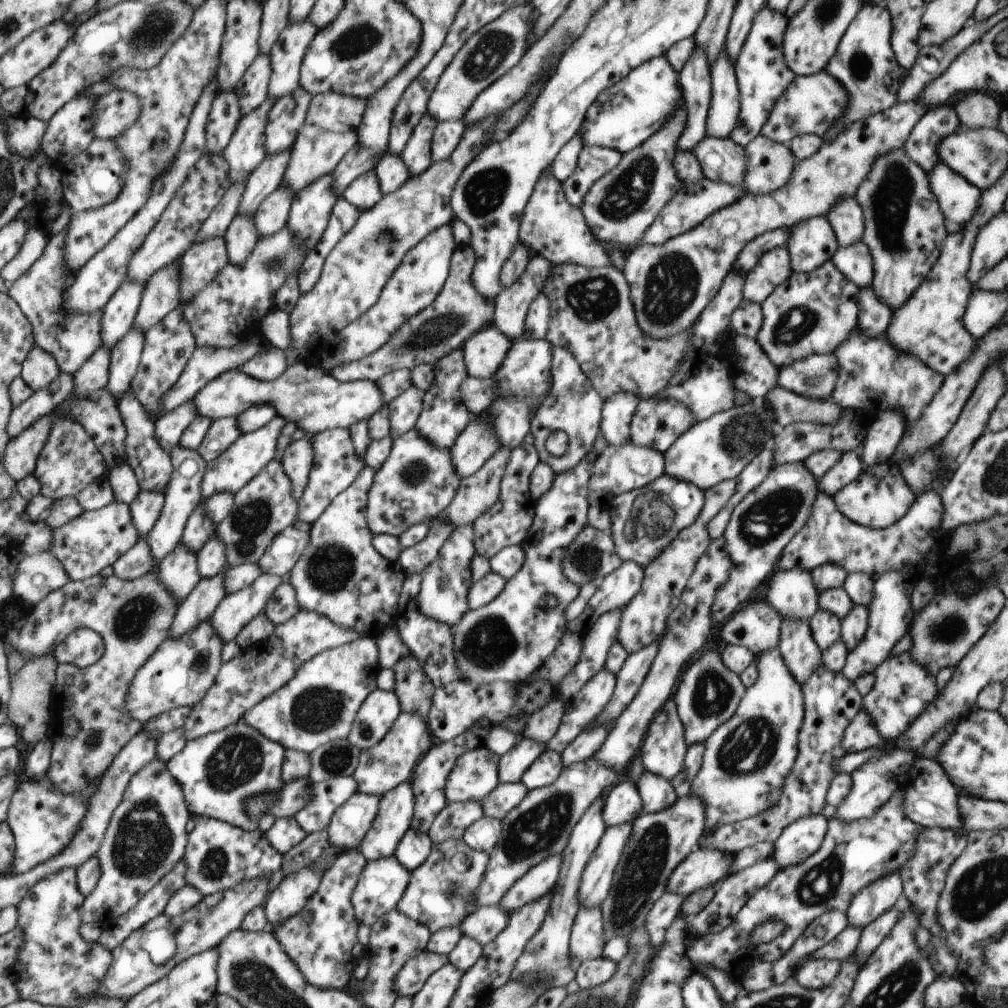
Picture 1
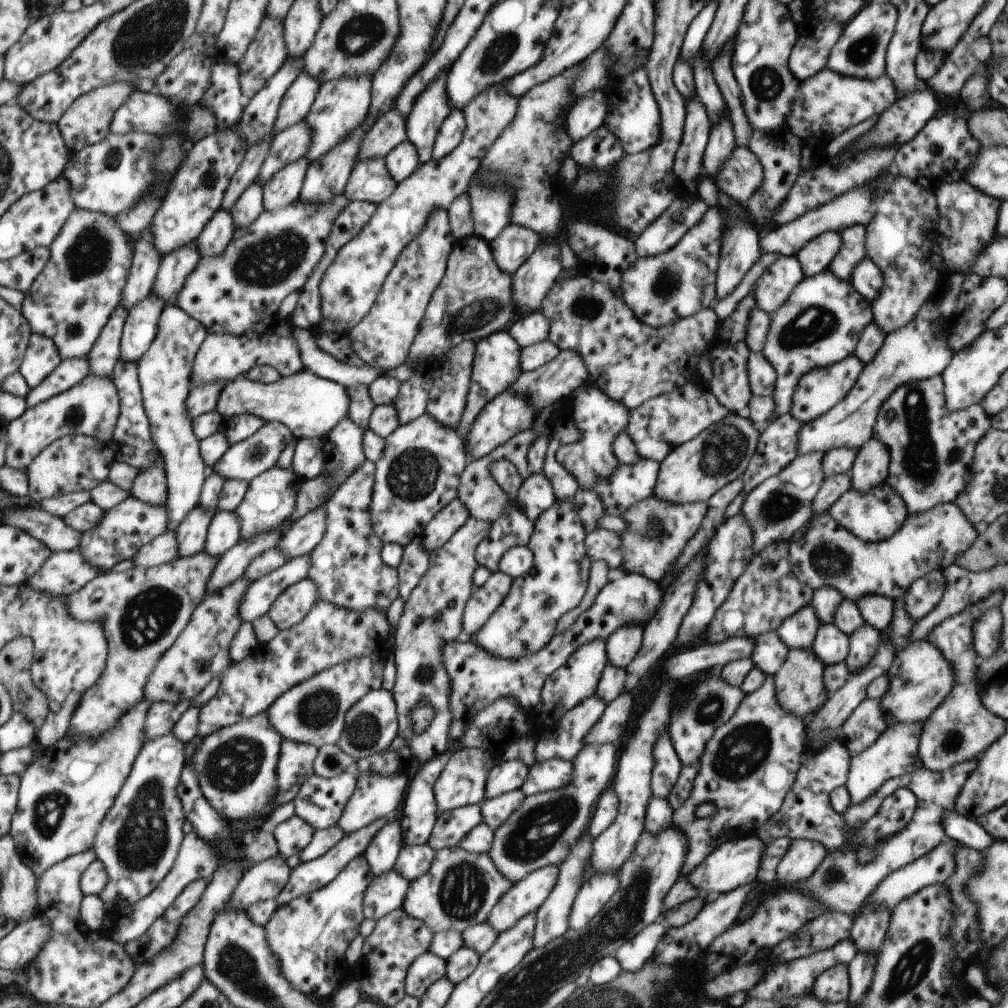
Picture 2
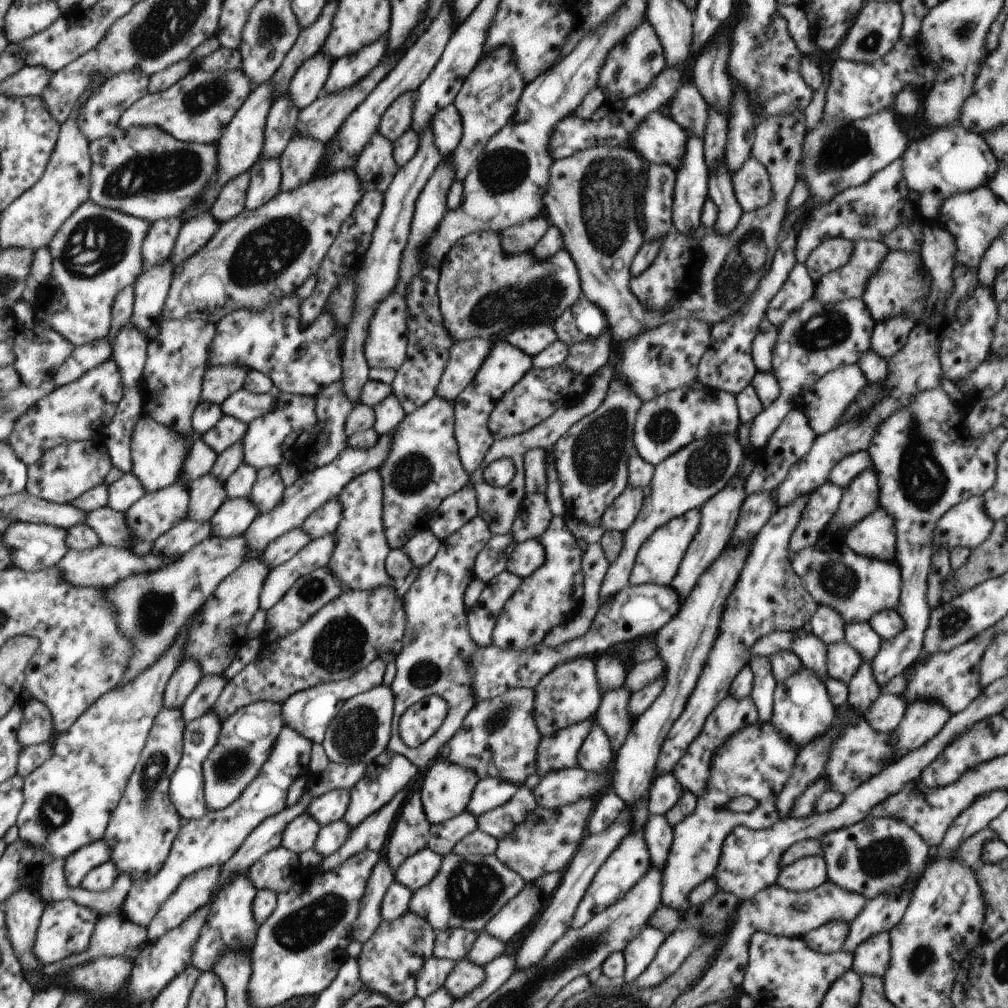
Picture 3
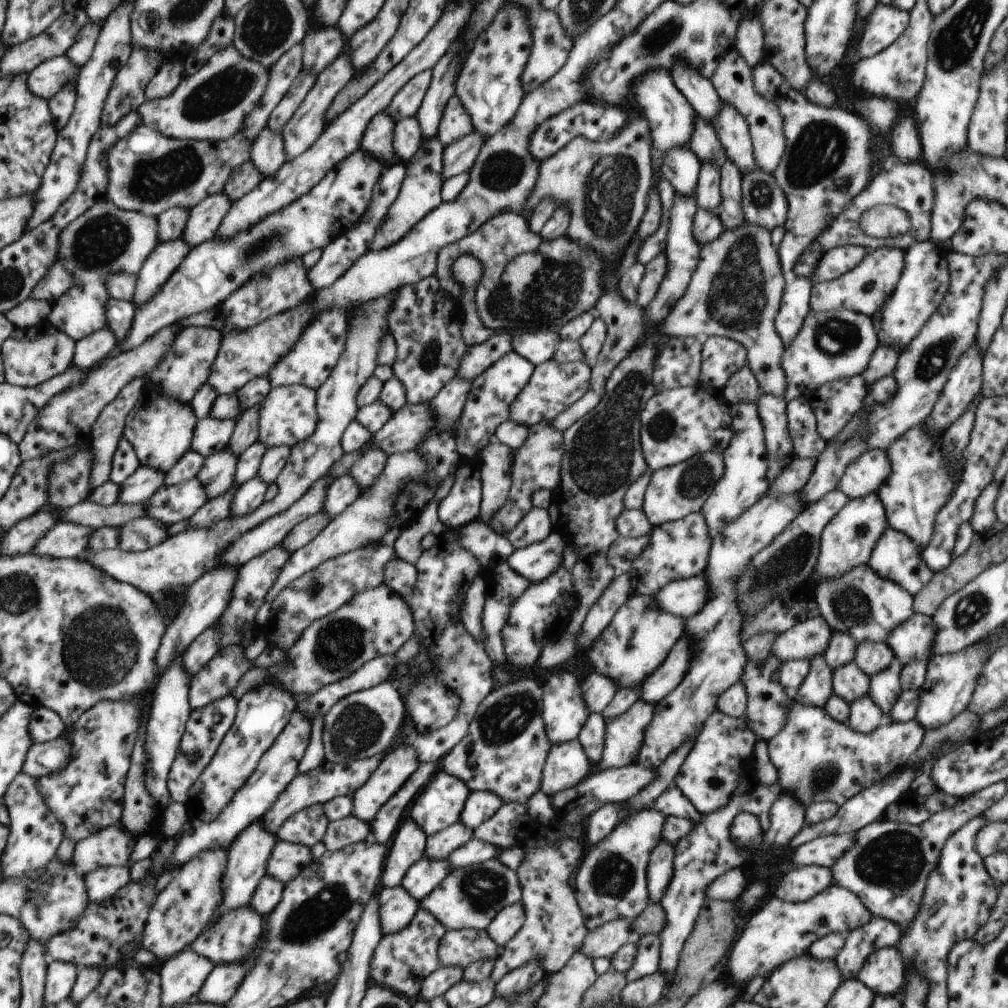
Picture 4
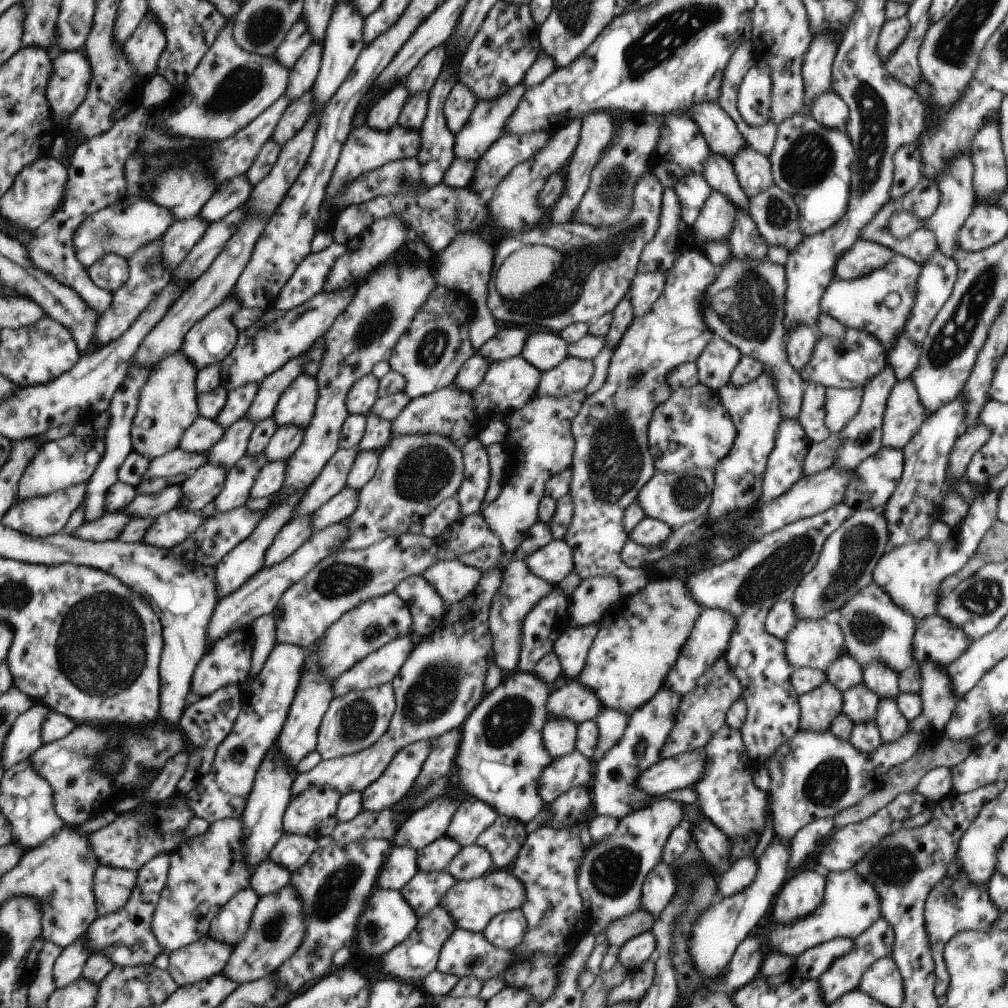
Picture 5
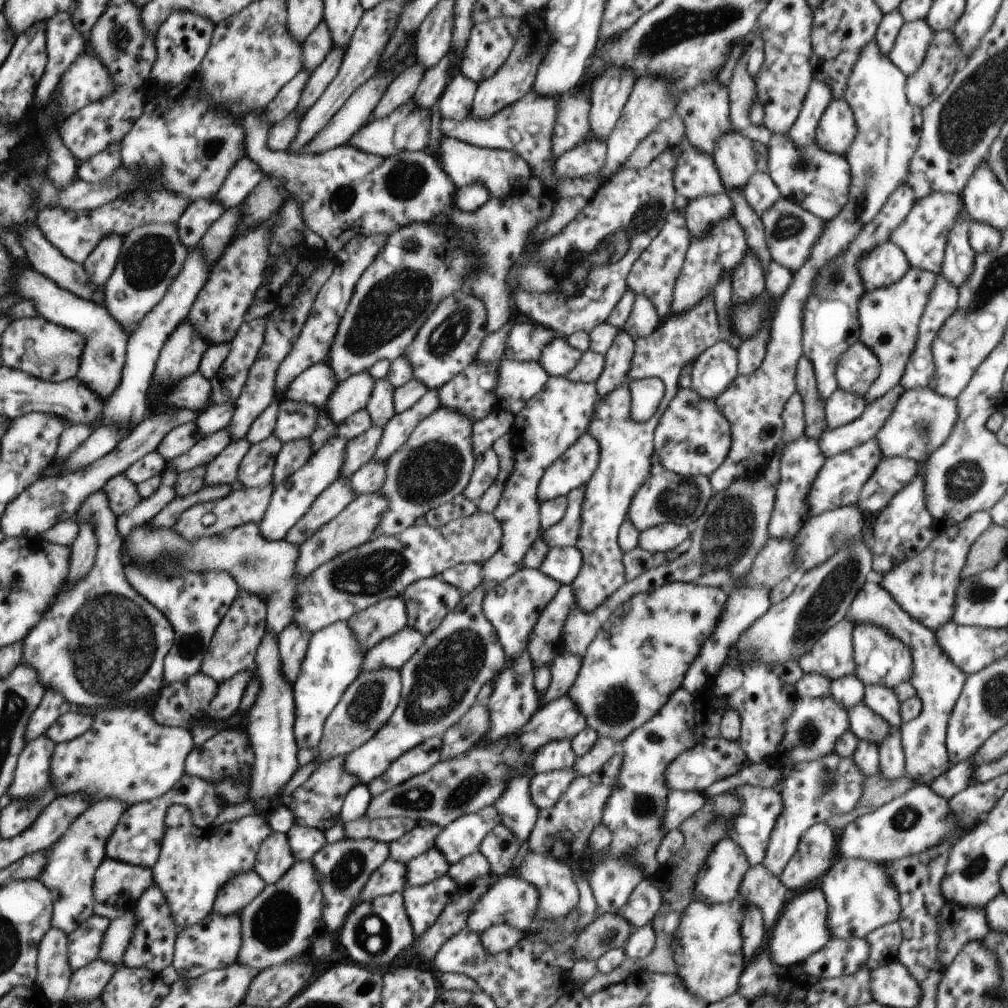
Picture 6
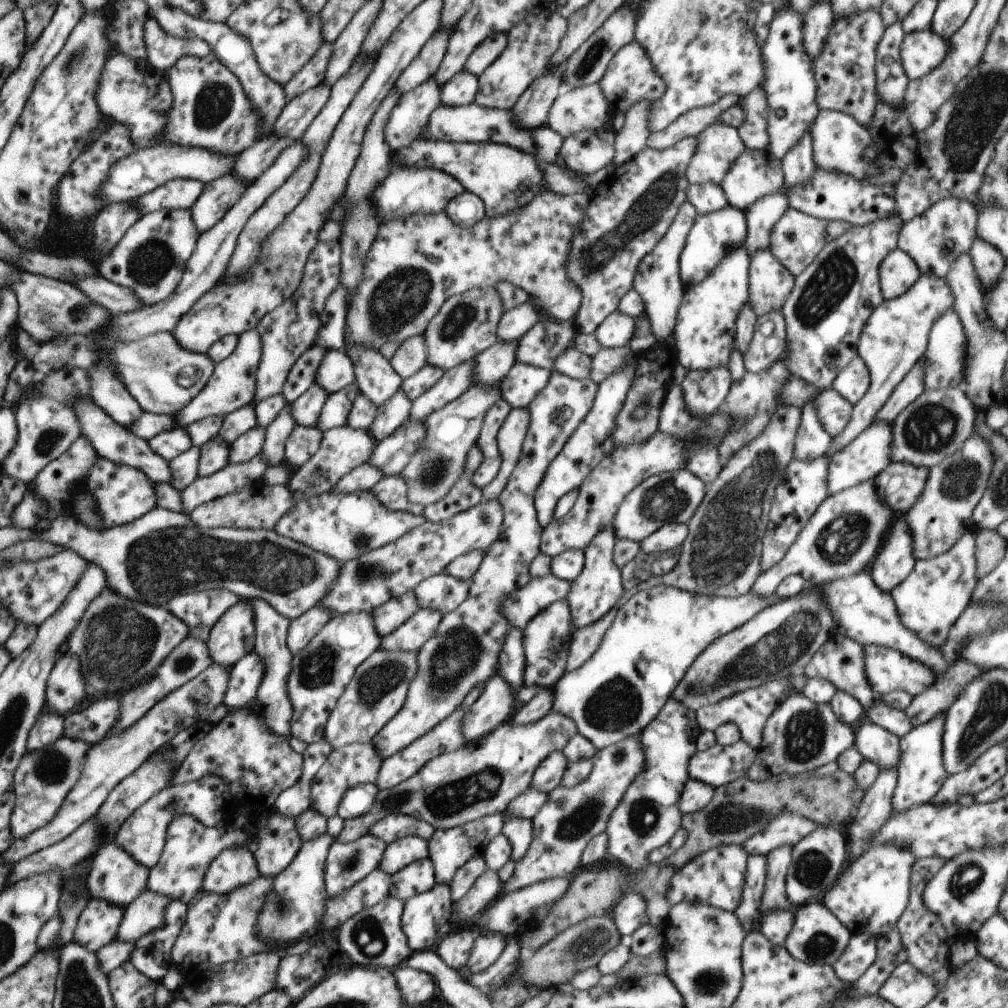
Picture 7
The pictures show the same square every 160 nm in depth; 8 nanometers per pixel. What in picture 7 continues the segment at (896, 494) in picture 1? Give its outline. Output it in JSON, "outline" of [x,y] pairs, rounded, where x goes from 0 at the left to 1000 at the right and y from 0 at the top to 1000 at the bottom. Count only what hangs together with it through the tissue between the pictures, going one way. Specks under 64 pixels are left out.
{"outline":[[[959,525],[950,538],[935,552],[911,556],[906,566],[887,585],[884,585],[891,611],[897,621],[913,635],[934,642],[954,606],[963,597],[969,575],[967,534],[969,526]]]}

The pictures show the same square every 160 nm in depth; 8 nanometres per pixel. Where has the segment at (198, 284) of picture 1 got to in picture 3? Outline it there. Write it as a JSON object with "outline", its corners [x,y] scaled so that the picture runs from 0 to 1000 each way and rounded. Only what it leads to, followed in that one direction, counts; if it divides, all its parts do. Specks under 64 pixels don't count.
{"outline":[[[242,171],[230,177],[218,190],[212,204],[210,204],[208,210],[212,214],[212,218],[217,223],[234,216],[236,212],[242,209],[242,200],[244,197],[244,188],[246,188],[246,183],[248,182],[247,171]]]}

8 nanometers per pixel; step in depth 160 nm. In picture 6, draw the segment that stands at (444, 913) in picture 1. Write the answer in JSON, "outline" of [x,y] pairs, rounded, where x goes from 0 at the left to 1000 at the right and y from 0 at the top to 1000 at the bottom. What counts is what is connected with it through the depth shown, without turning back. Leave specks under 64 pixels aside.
{"outline":[[[510,864],[492,871],[488,881],[473,893],[463,913],[463,922],[477,928],[485,921],[494,918],[504,918],[522,927],[527,921],[527,915],[535,904],[536,886],[527,875],[521,874]]]}

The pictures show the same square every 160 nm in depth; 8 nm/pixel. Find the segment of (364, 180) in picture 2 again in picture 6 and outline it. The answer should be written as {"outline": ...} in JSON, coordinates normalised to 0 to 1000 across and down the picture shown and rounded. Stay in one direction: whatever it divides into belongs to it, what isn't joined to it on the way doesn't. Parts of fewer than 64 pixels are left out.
{"outline":[[[414,58],[405,64],[381,90],[377,101],[370,109],[370,117],[381,117],[392,110],[398,103],[406,100],[412,94],[413,88],[421,75],[422,67],[415,62]]]}

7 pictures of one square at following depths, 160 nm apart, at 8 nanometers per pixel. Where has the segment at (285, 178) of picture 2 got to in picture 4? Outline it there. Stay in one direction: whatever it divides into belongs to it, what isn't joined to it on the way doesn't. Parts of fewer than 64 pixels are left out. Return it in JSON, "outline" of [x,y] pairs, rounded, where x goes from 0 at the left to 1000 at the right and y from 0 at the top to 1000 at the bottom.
{"outline":[[[339,52],[325,67],[319,69],[317,75],[313,76],[312,85],[304,93],[300,103],[292,111],[292,115],[288,117],[288,120],[281,127],[280,135],[282,138],[282,149],[284,149],[284,161],[300,155],[315,139],[317,133],[322,129],[323,121],[321,115],[323,115],[323,109],[329,104],[329,99],[333,96],[333,93],[347,81],[349,74],[347,56]]]}

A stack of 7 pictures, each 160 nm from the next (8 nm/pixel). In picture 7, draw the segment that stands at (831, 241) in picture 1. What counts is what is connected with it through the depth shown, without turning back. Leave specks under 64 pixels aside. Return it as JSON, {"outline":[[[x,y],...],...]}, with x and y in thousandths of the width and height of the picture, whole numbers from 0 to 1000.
{"outline":[[[891,246],[877,255],[872,266],[872,281],[878,297],[895,294],[909,280],[914,268],[902,252]]]}

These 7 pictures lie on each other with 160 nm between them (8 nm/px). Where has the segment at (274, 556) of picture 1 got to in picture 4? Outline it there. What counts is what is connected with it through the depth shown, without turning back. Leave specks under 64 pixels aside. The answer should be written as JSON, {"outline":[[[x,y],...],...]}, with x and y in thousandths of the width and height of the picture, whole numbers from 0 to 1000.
{"outline":[[[341,470],[327,480],[323,486],[323,498],[317,508],[323,508],[327,516],[337,512],[353,494],[357,491],[353,476],[349,476],[347,470]]]}

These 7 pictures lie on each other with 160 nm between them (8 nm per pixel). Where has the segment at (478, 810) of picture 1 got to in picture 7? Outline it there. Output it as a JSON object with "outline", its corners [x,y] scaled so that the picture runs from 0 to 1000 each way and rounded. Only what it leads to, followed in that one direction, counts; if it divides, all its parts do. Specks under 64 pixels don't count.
{"outline":[[[425,850],[407,856],[388,870],[386,889],[401,895],[433,877],[430,855]]]}

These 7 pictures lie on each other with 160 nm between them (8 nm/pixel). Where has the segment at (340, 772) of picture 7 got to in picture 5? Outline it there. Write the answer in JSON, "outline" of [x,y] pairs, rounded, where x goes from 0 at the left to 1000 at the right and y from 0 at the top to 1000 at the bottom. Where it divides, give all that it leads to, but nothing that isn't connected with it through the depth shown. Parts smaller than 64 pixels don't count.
{"outline":[[[304,782],[284,802],[280,813],[283,826],[305,828],[313,833],[328,829],[336,815],[333,804],[338,790],[331,782]]]}

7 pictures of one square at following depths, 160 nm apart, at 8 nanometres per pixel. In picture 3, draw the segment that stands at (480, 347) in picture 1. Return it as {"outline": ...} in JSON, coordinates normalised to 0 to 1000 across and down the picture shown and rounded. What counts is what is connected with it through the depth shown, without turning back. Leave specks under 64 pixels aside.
{"outline":[[[500,335],[489,339],[488,347],[478,359],[476,367],[465,383],[462,383],[450,399],[451,435],[455,445],[455,454],[462,469],[468,470],[478,461],[480,452],[488,443],[490,435],[484,427],[484,415],[492,399],[508,386],[524,367],[528,366],[528,354],[505,341]]]}

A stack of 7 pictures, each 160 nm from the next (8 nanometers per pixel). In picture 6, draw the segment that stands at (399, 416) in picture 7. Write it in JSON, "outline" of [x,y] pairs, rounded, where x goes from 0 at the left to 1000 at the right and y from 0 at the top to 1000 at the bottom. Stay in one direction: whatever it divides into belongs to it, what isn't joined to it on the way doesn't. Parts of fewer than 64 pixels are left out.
{"outline":[[[369,422],[361,431],[344,438],[342,455],[336,474],[347,474],[360,460],[370,454],[380,432],[380,425]]]}

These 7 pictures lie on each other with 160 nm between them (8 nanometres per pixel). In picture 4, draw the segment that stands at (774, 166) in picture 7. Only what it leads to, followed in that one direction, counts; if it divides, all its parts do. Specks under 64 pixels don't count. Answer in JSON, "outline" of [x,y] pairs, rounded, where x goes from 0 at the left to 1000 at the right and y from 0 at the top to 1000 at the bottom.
{"outline":[[[673,63],[667,69],[667,77],[669,77],[669,83],[675,87],[675,91],[679,93],[679,97],[685,101],[685,105],[694,117],[706,119],[714,113],[715,98],[710,93],[710,89],[706,87],[706,83],[700,77],[692,75],[690,69]]]}

